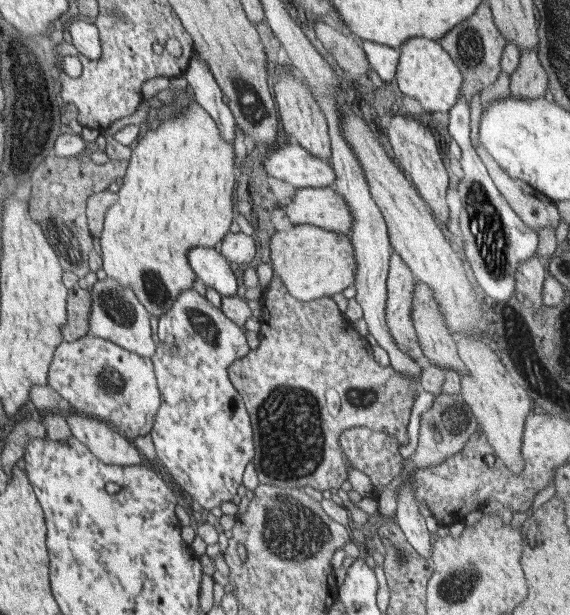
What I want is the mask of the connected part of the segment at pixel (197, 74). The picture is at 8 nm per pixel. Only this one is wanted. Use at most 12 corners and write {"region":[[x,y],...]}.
{"region":[[199,55],[183,75],[196,101],[233,144],[236,122],[223,91]]}

